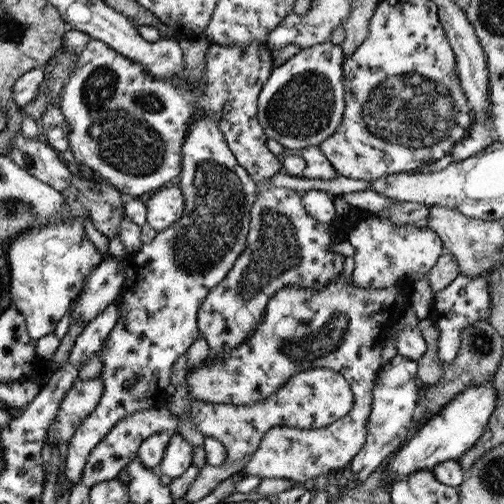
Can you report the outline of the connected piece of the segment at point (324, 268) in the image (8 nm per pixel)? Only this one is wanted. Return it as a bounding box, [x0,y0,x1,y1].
[197,187,429,360]

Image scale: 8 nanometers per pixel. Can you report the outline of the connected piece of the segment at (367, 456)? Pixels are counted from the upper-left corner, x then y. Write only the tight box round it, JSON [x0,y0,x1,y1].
[344,354,422,485]

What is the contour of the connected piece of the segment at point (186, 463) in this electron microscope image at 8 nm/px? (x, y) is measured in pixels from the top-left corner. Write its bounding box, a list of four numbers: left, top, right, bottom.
[155,434,192,479]

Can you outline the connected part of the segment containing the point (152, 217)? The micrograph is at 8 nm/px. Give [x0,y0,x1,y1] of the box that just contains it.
[143,187,183,231]

